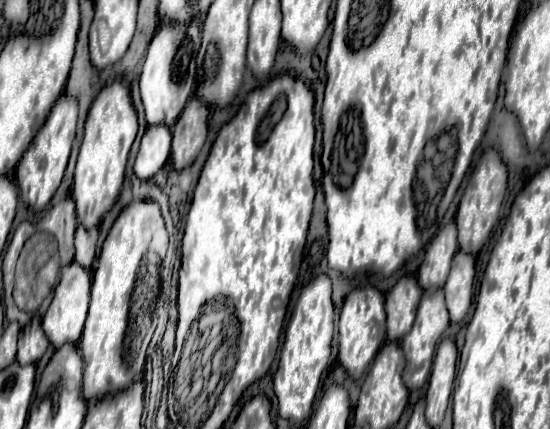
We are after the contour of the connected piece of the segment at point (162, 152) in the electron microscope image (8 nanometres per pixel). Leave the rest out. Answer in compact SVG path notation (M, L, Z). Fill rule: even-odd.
M156 124L146 128L134 162L134 172L138 178L148 180L166 164L170 156L170 142L172 142L172 132L166 124Z

